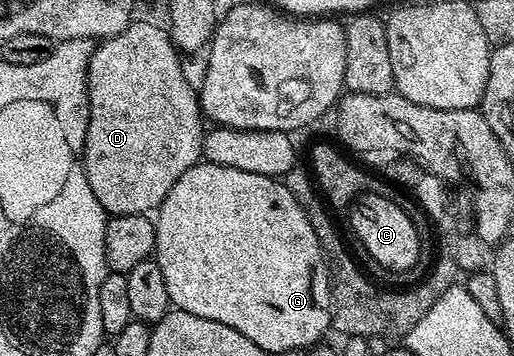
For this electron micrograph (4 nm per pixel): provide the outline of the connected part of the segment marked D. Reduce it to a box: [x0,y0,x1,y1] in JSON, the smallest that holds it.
[82,20,204,216]

